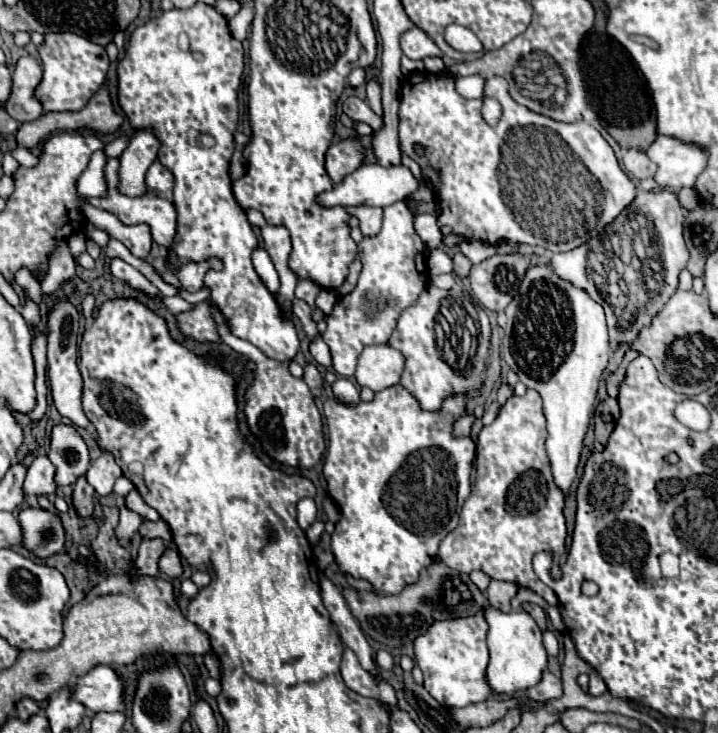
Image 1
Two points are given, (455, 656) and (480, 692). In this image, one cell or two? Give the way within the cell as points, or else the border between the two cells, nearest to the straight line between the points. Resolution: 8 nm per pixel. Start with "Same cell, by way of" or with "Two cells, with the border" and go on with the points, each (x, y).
Same cell, by way of (453, 669), (445, 679)

